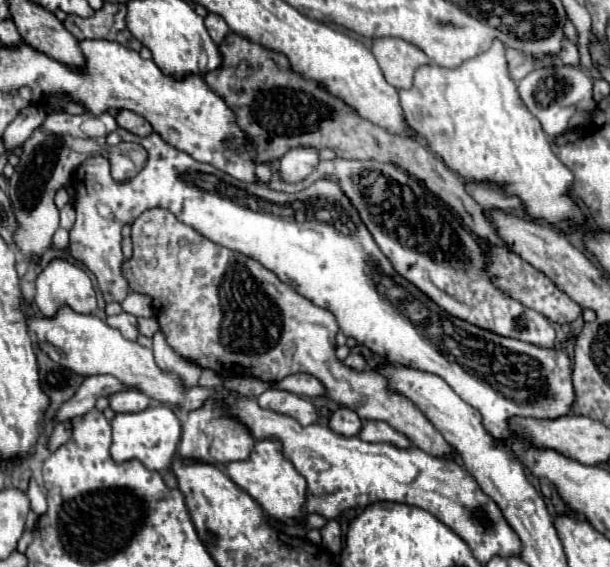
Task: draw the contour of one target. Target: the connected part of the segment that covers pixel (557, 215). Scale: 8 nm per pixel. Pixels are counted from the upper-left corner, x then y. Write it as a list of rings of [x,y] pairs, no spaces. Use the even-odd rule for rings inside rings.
[[[499,39],[493,41],[489,51],[465,61],[455,69],[445,69],[439,65],[421,65],[415,71],[413,87],[401,91],[401,107],[409,125],[429,143],[429,147],[445,161],[449,169],[457,171],[467,179],[489,181],[499,187],[505,187],[505,191],[511,195],[519,195],[525,203],[525,211],[535,221],[547,221],[563,231],[579,229],[585,225],[581,209],[573,203],[569,195],[571,171],[553,155],[549,147],[549,137],[541,129],[541,123],[521,101],[517,83],[509,75],[505,45]]]

